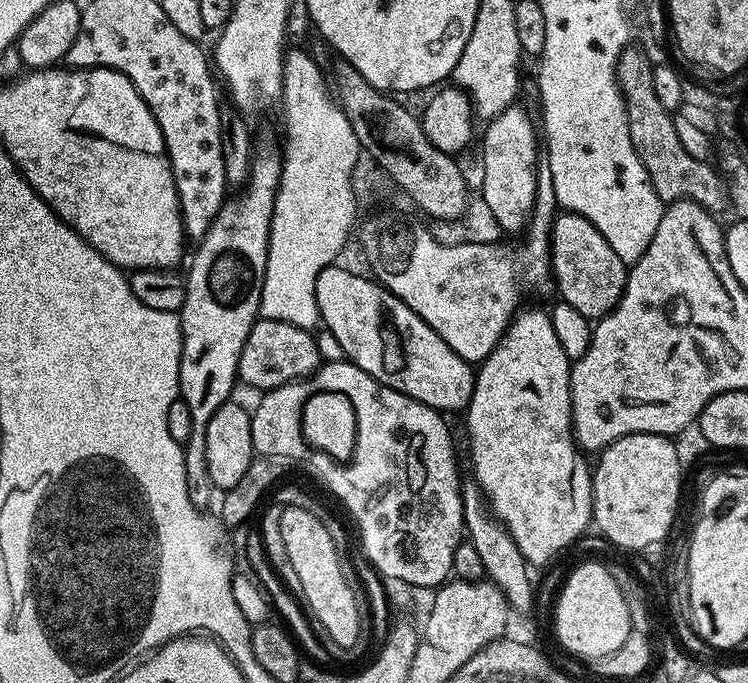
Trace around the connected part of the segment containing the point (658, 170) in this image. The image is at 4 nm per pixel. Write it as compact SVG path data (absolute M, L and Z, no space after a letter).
M629 46L624 49L623 56L620 57L618 65L618 79L620 82L620 93L624 96L624 105L626 106L626 118L630 126L630 142L634 142L634 150L638 154L638 158L642 160L642 165L649 175L653 188L665 205L671 205L679 200L689 200L690 202L698 202L698 206L702 206L710 213L720 214L723 208L729 207L728 190L720 172L707 159L696 160L690 156L689 151L682 146L681 139L675 130L675 122L673 113L666 110L666 106L662 106L662 102L658 102L657 96L654 94L654 80L652 70L653 61L648 61L648 56L642 49L637 46Z

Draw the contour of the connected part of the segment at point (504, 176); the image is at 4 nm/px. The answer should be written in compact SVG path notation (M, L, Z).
M521 106L508 108L502 114L493 116L487 121L484 132L484 155L482 161L484 164L484 185L482 187L482 197L486 204L490 206L497 219L501 233L525 231L529 223L533 204L536 203L536 162L538 153L536 153L536 144L538 148L538 124L532 121L532 116Z

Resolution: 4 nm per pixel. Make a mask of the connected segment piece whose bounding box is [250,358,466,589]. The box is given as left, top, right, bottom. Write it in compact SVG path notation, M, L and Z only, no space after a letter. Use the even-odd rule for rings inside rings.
M347 359L332 360L321 363L312 375L304 379L292 380L288 384L280 385L265 391L260 396L260 405L251 409L252 417L252 446L259 455L286 455L293 460L296 466L305 464L308 472L316 480L321 480L342 503L348 507L350 515L356 519L360 527L360 540L364 543L364 552L368 560L380 571L381 577L397 577L400 581L413 583L414 586L437 589L452 576L452 563L454 562L454 550L465 539L464 507L462 506L462 479L460 480L460 468L456 465L456 448L452 445L452 432L443 415L435 408L426 406L398 390L394 390L385 384L379 384L366 370L349 362Z

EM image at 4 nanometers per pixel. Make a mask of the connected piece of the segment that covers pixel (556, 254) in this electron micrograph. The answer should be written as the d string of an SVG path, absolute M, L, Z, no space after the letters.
M561 211L552 221L550 276L553 281L556 279L559 299L595 322L622 298L628 268L591 222L578 213Z

